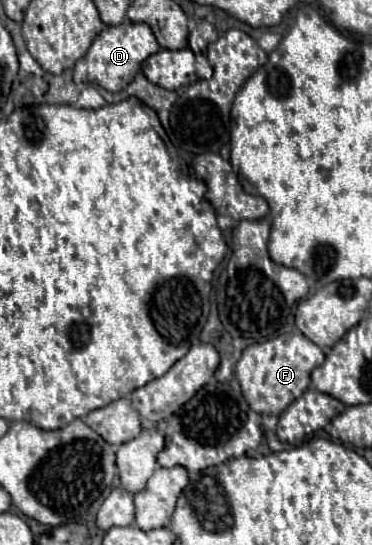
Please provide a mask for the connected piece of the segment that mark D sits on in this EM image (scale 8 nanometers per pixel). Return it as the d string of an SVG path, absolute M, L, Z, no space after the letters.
M130 22L130 24L120 24L120 26L104 26L104 30L92 42L88 54L76 62L74 82L76 84L96 82L102 88L106 88L108 92L120 92L132 82L134 74L140 70L140 64L158 50L160 46L152 30L148 28L148 24Z

